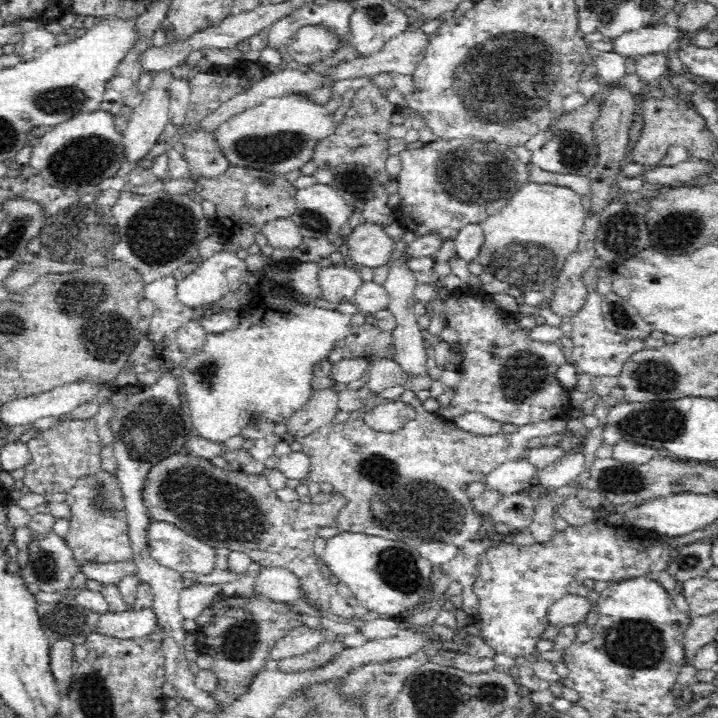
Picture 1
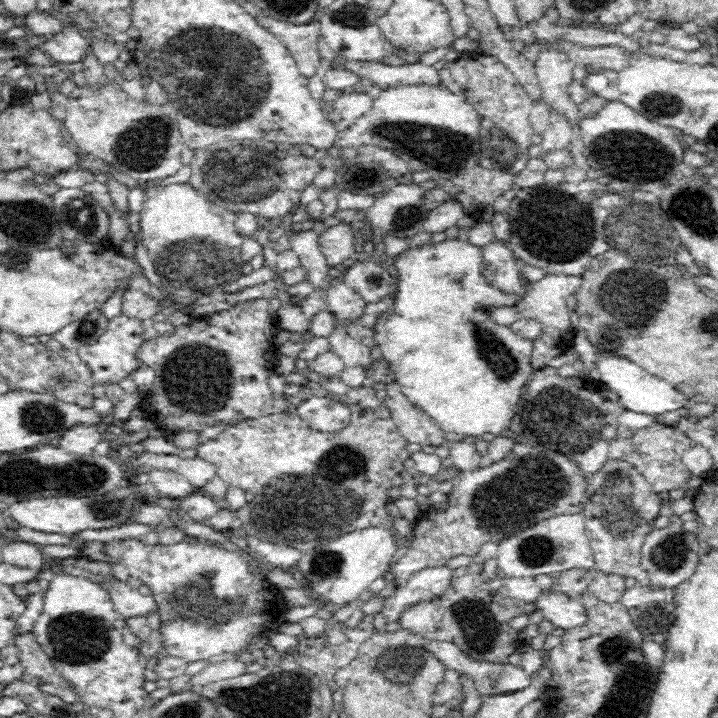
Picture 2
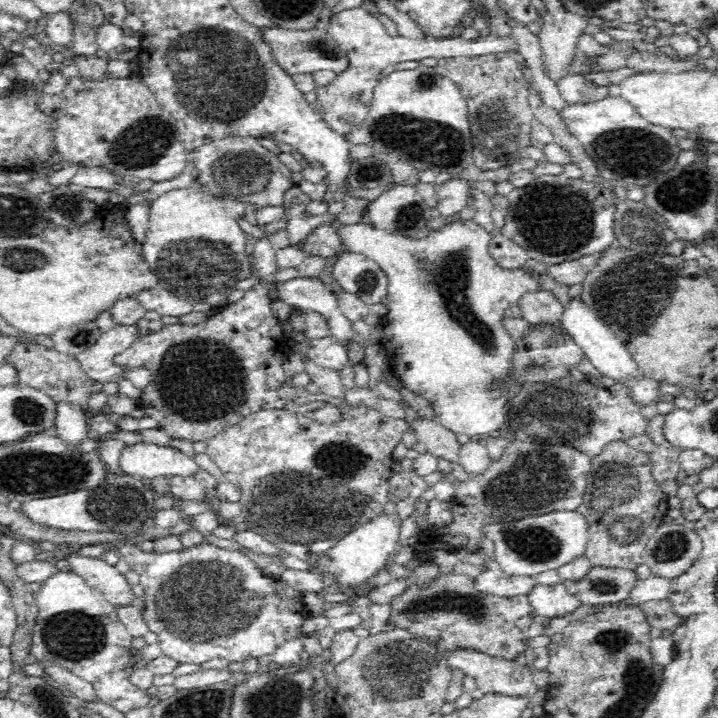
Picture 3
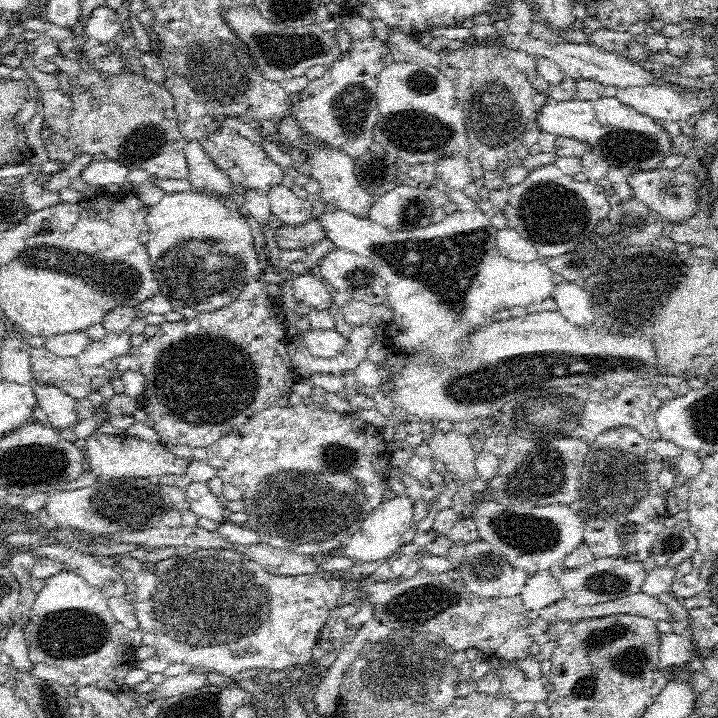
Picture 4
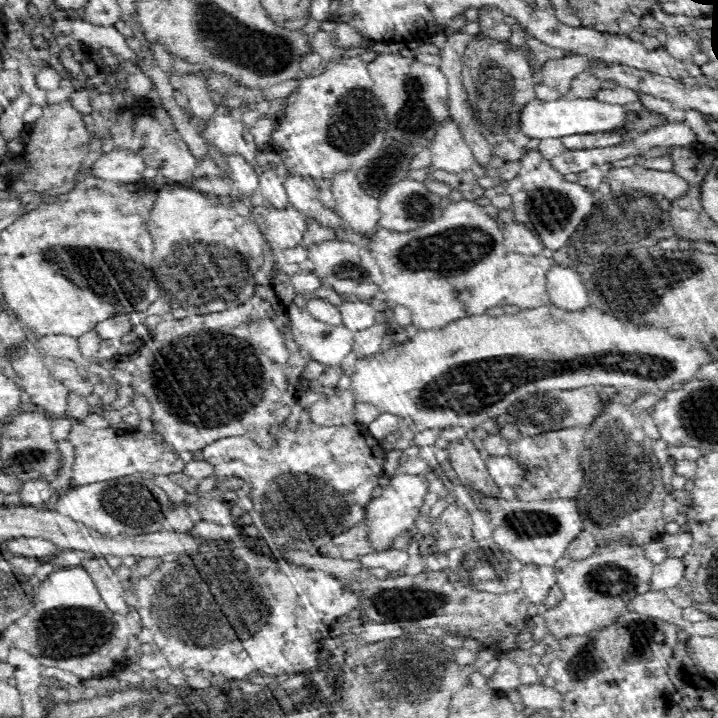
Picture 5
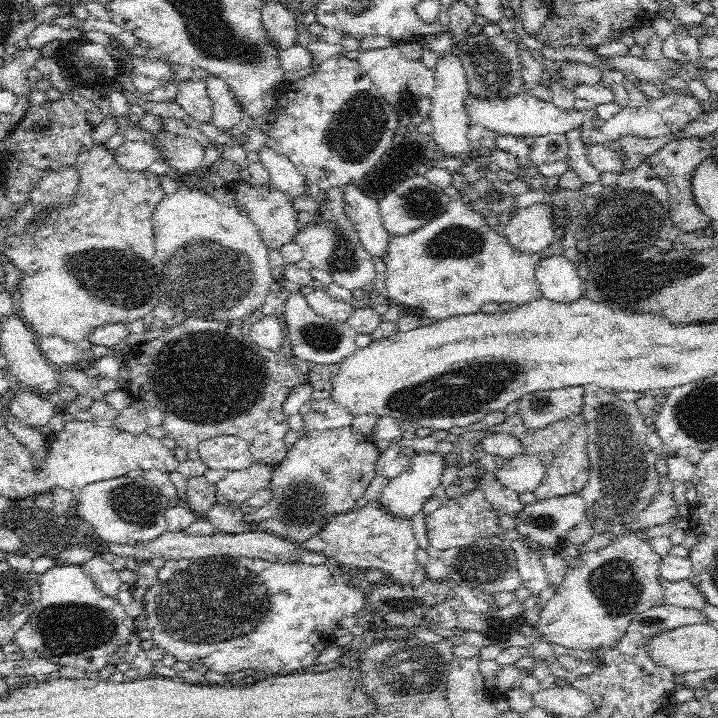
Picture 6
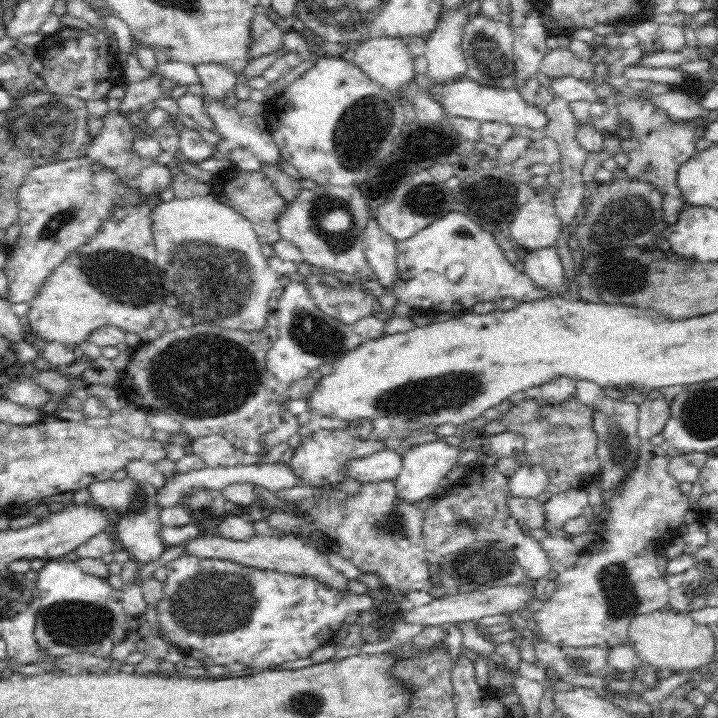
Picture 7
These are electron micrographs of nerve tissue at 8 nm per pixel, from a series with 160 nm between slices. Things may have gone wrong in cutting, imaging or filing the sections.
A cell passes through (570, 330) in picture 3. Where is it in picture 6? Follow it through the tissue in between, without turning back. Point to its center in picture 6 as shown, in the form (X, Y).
(558, 279)

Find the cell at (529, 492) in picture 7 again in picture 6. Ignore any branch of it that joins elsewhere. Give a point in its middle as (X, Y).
(524, 473)

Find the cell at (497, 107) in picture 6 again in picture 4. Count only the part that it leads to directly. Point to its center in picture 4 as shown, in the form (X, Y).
(627, 139)

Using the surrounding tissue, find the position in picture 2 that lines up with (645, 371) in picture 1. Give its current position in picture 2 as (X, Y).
(72, 371)

